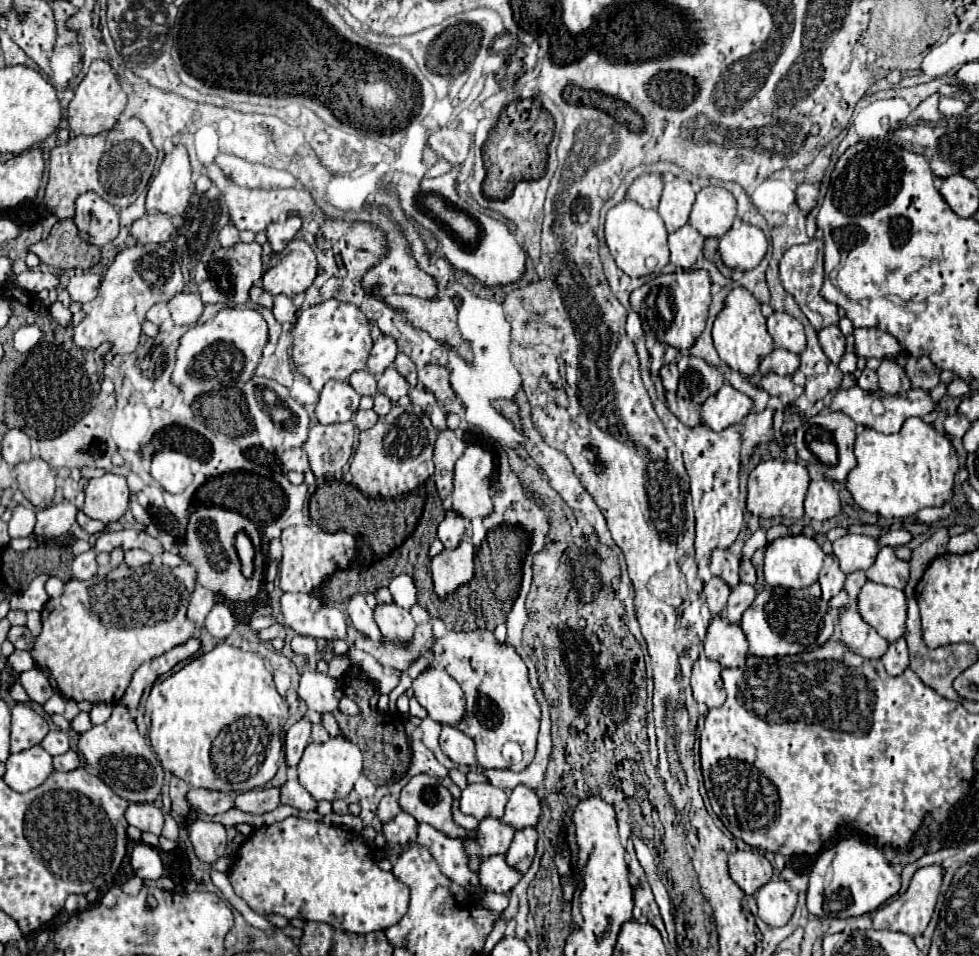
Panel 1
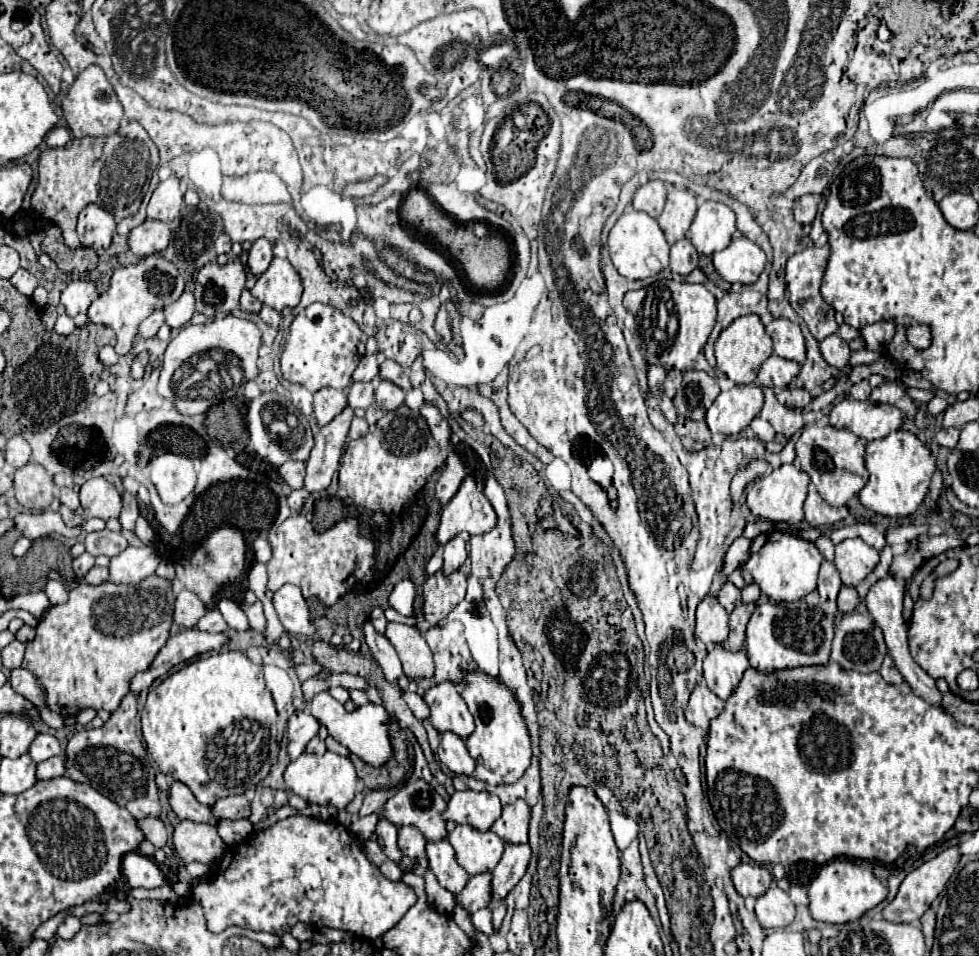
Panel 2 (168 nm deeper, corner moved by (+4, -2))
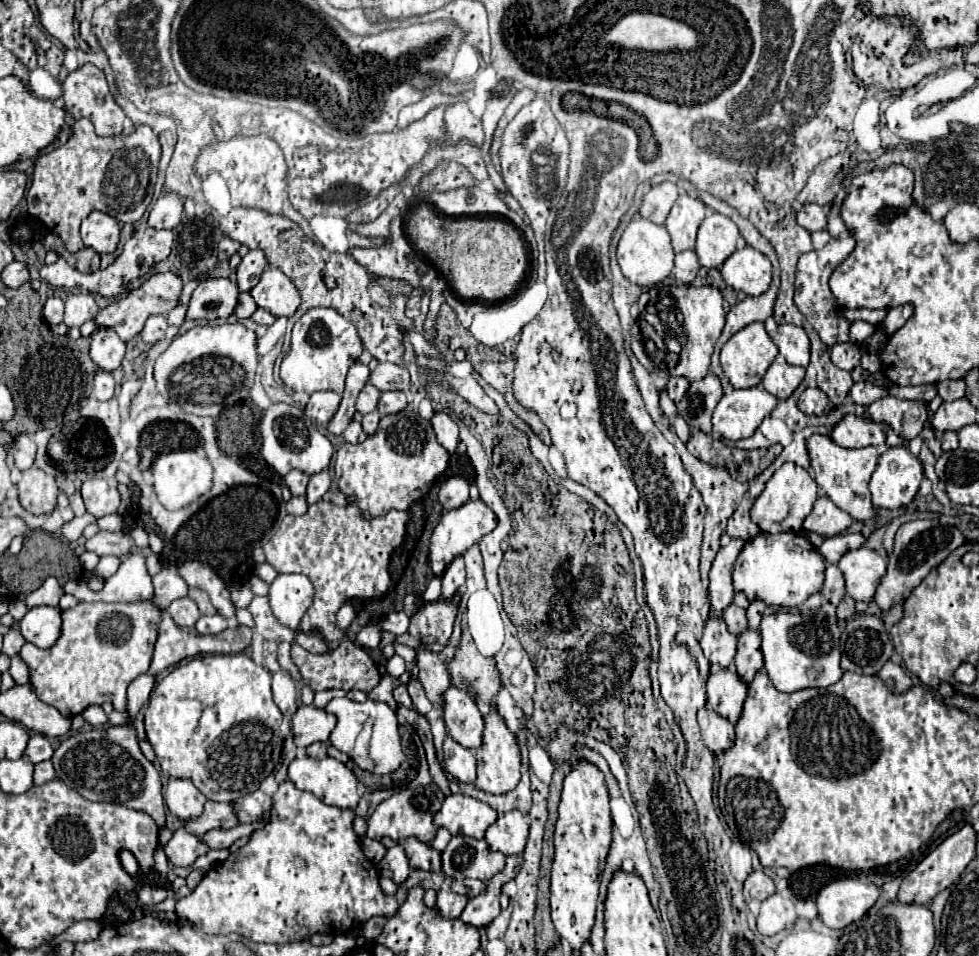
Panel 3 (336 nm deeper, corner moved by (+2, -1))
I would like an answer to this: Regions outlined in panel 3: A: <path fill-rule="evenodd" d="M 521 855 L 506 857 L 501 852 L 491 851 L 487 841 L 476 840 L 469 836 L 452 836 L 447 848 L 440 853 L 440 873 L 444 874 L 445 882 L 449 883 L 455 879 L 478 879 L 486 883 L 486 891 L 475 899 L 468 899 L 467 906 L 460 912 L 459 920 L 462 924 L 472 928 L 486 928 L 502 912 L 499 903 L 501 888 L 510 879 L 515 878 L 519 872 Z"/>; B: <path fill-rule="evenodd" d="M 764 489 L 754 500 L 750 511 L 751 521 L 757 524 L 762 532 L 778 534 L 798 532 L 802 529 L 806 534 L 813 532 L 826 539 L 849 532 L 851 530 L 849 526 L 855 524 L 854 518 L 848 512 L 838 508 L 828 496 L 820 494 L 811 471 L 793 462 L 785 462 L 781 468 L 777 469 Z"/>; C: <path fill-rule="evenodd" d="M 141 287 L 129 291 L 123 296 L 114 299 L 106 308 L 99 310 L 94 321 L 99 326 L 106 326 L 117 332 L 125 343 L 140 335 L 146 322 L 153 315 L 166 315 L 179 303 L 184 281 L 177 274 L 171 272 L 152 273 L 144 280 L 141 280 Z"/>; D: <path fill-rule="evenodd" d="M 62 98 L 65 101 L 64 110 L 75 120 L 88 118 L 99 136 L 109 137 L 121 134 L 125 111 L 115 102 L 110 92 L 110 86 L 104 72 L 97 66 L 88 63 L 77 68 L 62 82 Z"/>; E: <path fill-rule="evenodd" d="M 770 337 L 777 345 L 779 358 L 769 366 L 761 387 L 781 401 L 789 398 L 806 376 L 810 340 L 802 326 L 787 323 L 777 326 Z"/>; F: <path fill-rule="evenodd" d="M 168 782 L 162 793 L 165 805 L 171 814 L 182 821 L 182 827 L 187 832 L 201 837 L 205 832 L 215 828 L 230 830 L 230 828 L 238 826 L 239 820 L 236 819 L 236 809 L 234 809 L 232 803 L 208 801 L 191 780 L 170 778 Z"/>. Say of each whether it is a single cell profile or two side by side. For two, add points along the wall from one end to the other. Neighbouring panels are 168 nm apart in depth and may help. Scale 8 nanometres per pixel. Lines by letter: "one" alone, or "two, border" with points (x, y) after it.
A: two, border (506, 857), (503, 869), (486, 883)
B: two, border (819, 493), (812, 509), (802, 521), (802, 528)
C: one
D: one
E: two, border (779, 358), (793, 365), (805, 367)
F: two, border (207, 801), (198, 815), (182, 821)

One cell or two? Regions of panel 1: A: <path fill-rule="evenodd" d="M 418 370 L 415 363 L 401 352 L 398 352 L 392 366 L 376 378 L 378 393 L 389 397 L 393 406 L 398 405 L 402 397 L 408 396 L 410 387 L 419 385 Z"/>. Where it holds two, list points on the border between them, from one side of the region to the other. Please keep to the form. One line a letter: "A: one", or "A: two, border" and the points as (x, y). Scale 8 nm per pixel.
A: two, border (392, 365), (402, 376), (410, 386)

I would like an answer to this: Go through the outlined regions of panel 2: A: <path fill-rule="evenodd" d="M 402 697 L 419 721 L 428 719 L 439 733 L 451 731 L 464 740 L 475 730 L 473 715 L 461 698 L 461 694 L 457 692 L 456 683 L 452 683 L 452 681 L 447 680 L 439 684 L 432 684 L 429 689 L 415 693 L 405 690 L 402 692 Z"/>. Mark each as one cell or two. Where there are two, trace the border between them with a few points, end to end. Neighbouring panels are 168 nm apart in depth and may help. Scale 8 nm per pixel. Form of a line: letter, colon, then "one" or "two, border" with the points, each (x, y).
A: two, border (421, 691), (421, 697), (429, 710), (428, 718)

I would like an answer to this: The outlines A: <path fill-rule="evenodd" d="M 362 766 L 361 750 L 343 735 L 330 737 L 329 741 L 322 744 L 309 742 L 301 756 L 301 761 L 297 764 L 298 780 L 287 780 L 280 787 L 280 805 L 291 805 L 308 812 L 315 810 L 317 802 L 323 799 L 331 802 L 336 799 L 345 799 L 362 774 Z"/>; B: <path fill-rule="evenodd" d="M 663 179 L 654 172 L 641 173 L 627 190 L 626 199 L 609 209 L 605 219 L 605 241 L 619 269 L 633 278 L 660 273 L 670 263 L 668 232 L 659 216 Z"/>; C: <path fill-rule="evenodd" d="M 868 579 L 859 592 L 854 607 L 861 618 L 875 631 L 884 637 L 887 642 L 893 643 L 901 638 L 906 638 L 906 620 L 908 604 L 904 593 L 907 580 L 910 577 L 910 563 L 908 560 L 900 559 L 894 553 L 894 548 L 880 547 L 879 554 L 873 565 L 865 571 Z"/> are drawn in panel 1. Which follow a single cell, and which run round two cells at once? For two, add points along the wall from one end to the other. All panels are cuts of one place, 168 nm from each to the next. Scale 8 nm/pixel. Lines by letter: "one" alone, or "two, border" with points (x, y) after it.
A: two, border (298, 779), (298, 782), (317, 801)
B: two, border (626, 198), (630, 198), (646, 208), (657, 210)
C: two, border (868, 580), (886, 584), (903, 590)

